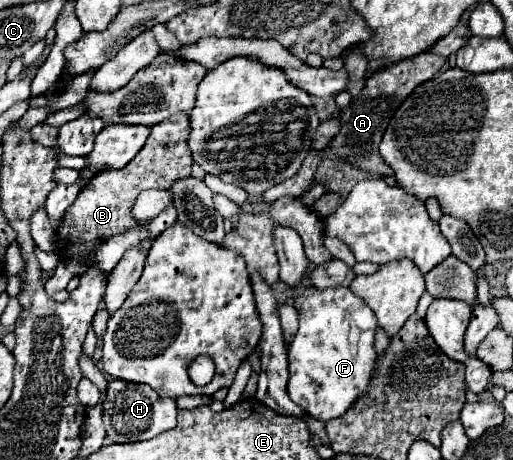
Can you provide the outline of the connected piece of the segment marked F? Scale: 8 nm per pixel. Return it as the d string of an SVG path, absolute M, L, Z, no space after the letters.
M312 286L296 290L296 310L300 328L288 346L288 394L316 420L340 418L370 386L376 362L374 334L378 328L374 312L348 288L318 290Z

